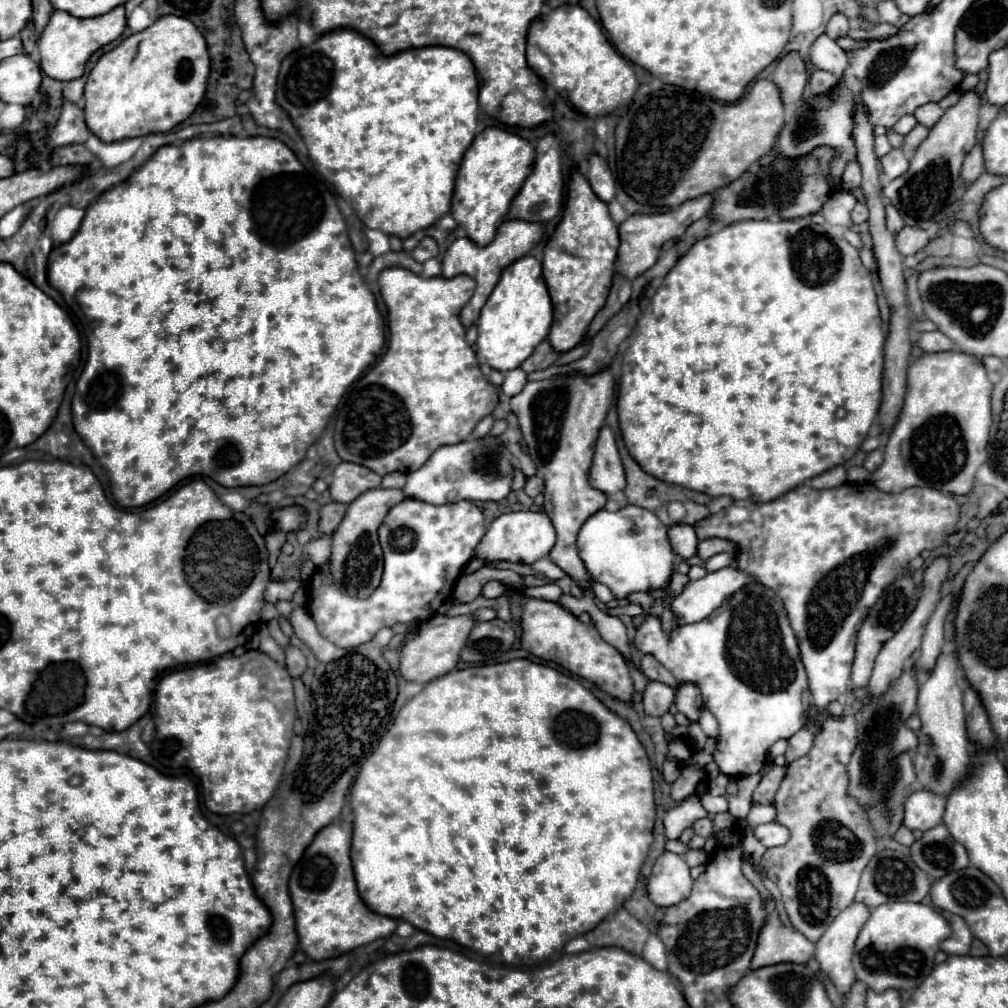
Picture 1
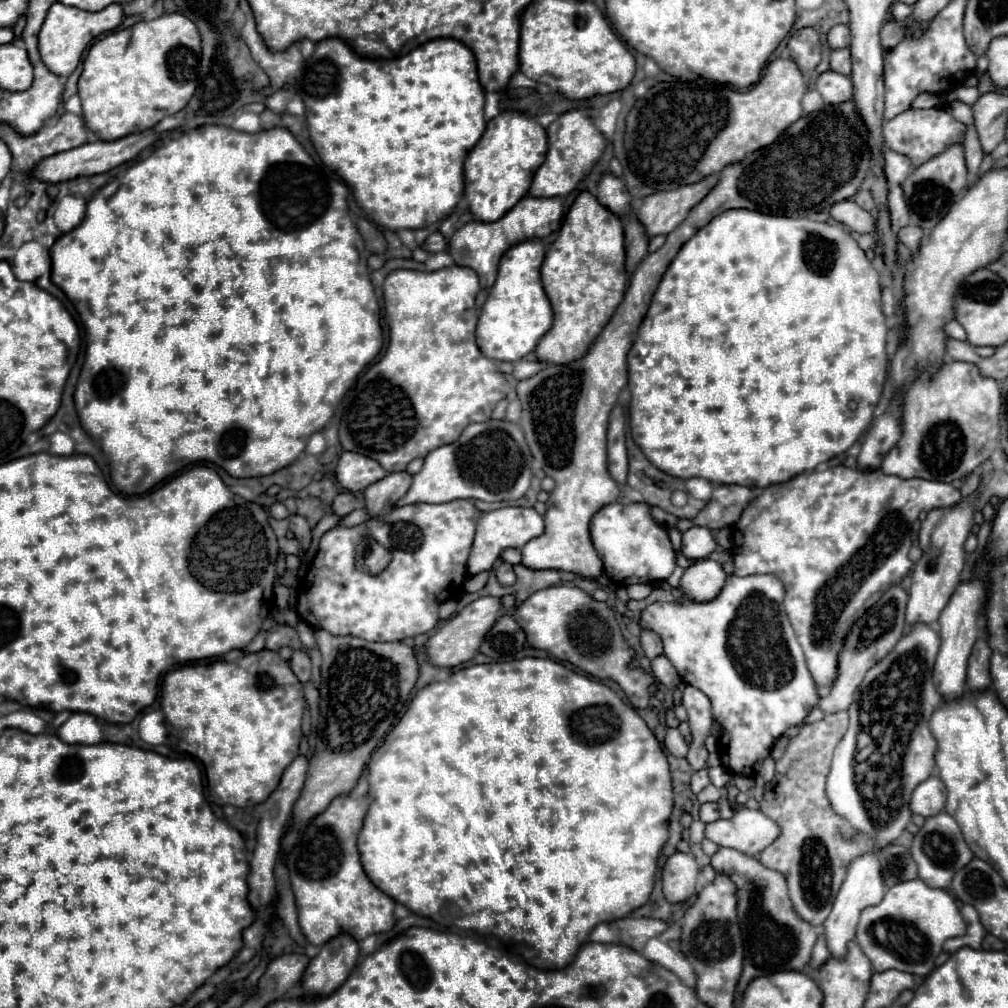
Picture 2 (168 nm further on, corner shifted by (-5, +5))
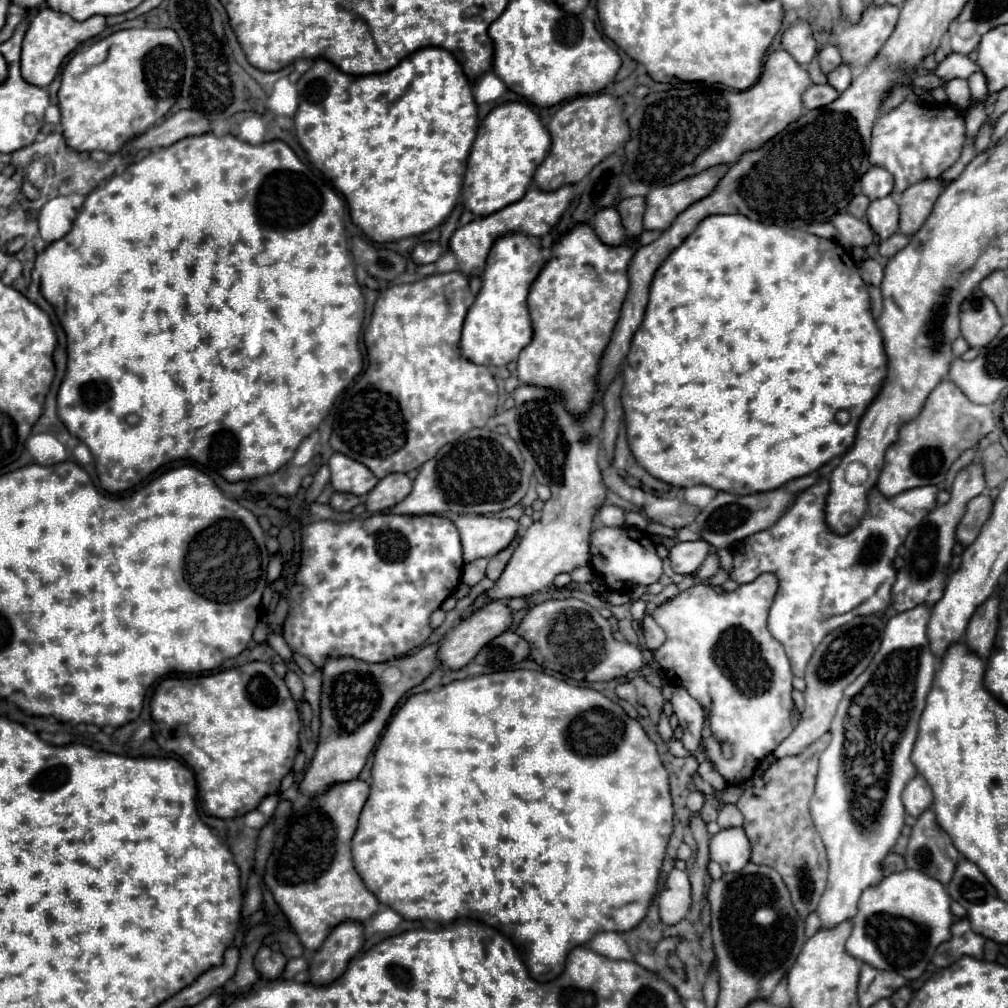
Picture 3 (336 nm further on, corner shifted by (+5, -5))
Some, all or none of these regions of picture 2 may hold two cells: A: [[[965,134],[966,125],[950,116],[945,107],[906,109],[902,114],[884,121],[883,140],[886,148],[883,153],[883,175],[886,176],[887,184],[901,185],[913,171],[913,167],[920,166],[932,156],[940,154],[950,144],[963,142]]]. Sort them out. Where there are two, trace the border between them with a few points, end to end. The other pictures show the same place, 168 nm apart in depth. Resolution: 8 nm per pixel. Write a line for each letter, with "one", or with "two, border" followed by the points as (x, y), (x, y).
A: two, border (886, 148), (903, 153), (913, 166)

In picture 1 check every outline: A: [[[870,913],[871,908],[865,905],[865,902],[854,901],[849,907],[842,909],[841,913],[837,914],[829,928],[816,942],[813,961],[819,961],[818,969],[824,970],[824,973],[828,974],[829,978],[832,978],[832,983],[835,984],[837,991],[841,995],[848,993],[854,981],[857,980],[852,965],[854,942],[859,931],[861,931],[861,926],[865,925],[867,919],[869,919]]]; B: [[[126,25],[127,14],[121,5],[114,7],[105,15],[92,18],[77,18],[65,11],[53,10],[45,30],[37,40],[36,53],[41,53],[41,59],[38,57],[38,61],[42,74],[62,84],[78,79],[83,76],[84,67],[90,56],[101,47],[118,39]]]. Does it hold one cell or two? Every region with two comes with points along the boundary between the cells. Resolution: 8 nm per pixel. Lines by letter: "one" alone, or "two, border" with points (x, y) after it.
A: one
B: one

